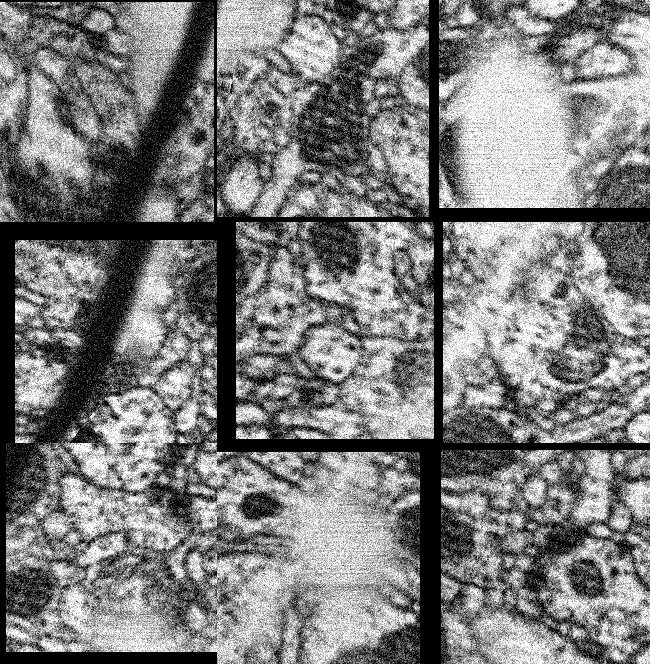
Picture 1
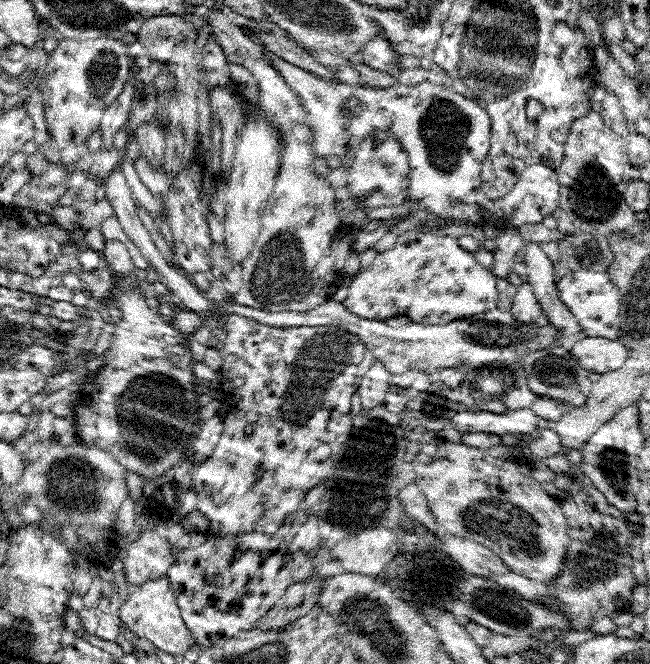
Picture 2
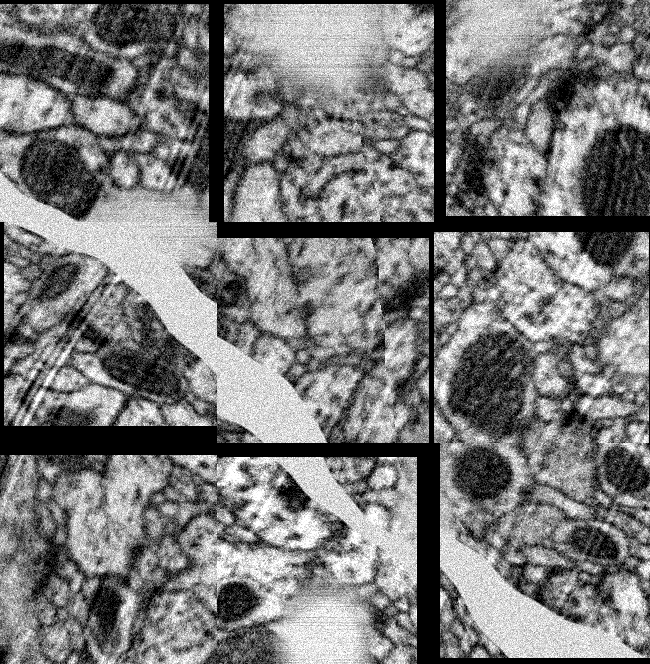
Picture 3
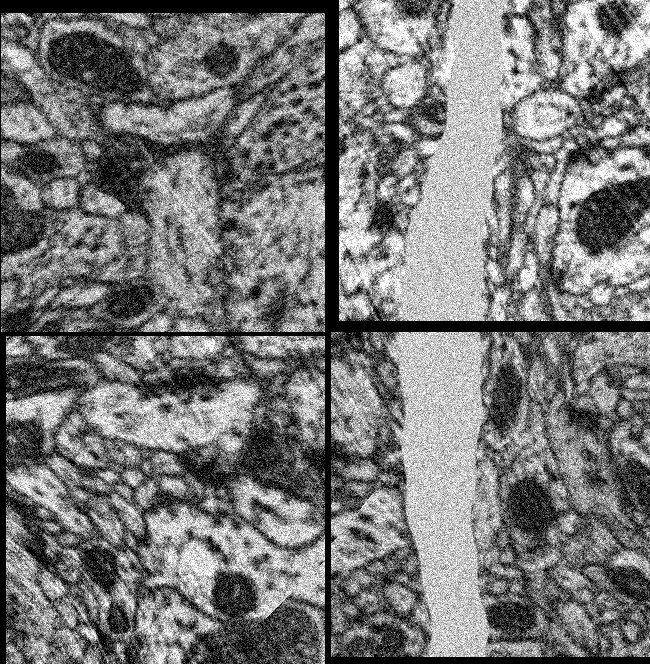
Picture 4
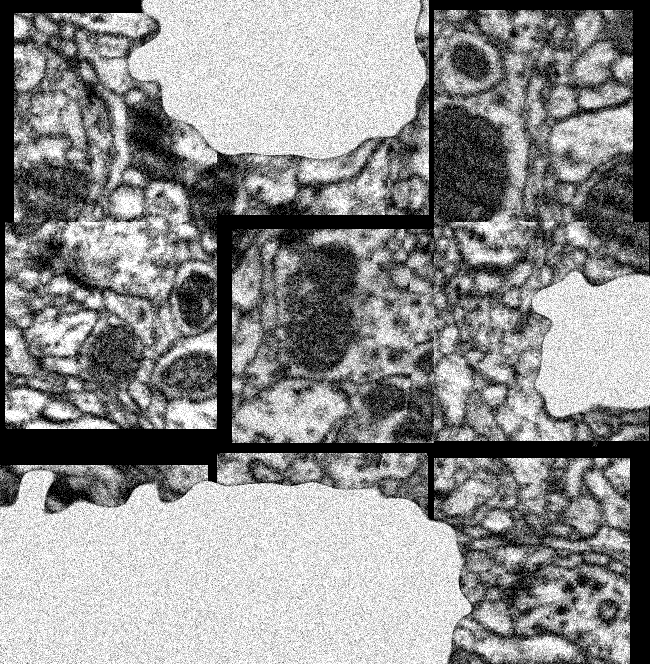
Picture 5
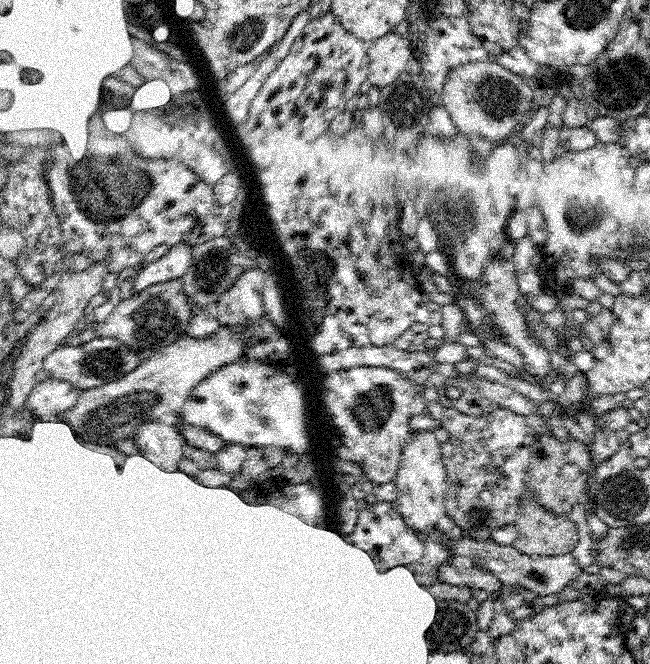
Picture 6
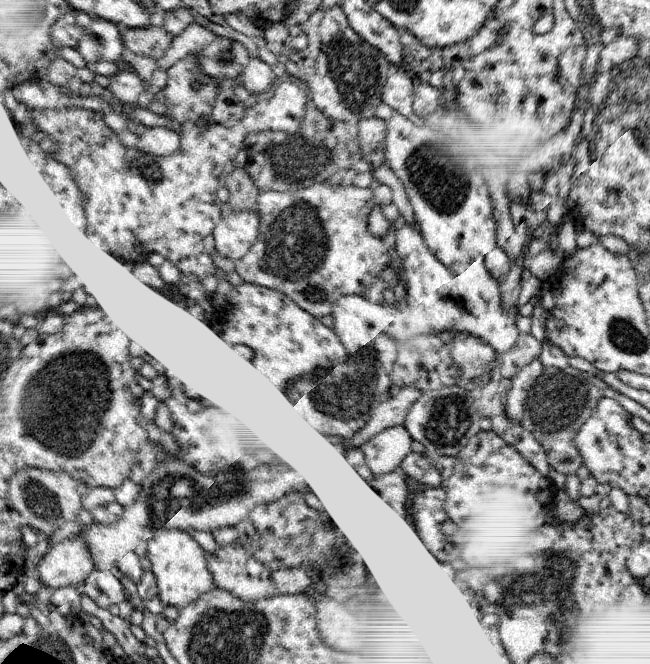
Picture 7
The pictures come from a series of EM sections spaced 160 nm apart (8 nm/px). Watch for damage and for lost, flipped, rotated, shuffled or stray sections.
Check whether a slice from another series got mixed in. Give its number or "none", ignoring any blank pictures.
none

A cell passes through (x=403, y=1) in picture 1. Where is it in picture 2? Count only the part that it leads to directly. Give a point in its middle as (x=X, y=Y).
(x=148, y=554)

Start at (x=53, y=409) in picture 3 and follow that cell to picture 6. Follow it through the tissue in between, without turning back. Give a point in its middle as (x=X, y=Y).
(x=107, y=414)

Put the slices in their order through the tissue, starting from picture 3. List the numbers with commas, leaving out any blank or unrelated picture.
3, 4, 6, 2, 5, 7, 1

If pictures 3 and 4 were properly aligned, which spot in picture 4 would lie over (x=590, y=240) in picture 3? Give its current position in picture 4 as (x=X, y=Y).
(x=581, y=252)

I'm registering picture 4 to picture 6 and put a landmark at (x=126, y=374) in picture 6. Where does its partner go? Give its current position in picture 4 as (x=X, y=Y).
(x=25, y=388)

